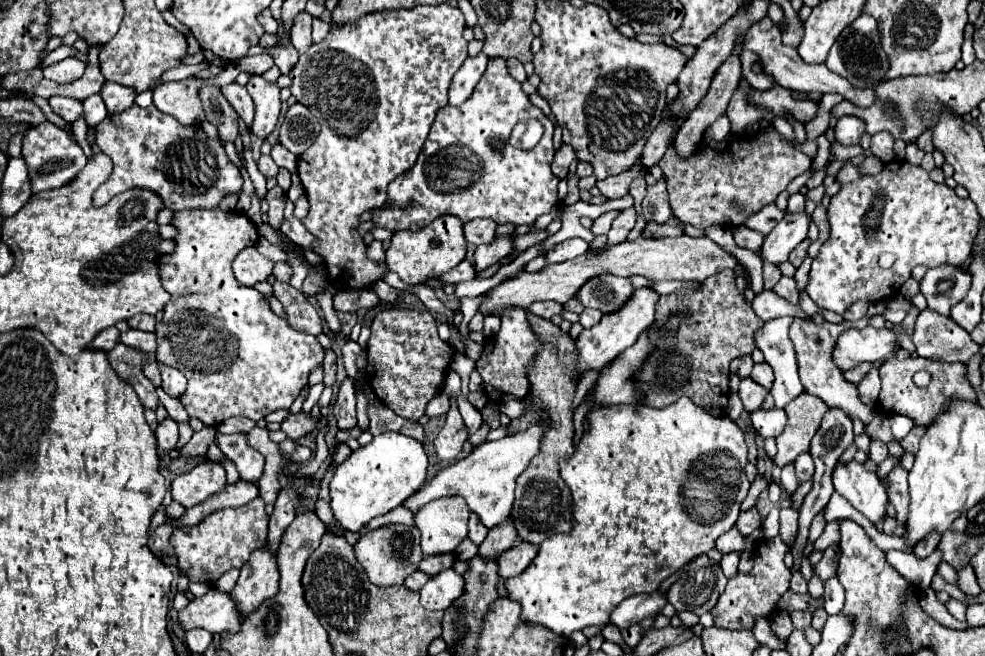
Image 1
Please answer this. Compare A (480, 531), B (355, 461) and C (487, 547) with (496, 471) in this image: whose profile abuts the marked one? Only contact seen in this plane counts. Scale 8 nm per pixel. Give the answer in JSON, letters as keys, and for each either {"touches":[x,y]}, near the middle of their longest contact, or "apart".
{"A":{"touches":[480,519]},"B":{"touches":[416,491]},"C":{"touches":[500,523]}}

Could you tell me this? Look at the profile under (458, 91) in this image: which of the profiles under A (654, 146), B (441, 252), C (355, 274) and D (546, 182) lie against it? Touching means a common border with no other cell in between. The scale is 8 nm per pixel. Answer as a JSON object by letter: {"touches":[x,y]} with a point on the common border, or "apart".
{"A":"apart","B":"apart","C":{"touches":[451,79]},"D":{"touches":[474,87]}}

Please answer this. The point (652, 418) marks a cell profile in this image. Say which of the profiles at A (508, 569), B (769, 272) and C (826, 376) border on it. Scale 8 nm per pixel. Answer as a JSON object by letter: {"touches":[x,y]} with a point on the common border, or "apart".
{"A":{"touches":[527,566]},"B":"apart","C":"apart"}

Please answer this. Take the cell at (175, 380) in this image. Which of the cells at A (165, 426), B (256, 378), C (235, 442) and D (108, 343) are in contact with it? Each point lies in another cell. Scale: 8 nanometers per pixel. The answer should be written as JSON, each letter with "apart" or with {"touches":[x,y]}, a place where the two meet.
{"A":"apart","B":{"touches":[180,372]},"C":"apart","D":"apart"}

